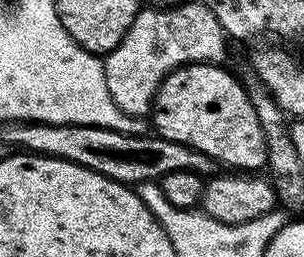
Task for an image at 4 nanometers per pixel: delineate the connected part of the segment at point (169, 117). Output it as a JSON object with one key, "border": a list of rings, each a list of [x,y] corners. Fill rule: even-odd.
{"border":[[[199,63],[184,65],[174,69],[162,81],[157,95],[152,102],[152,118],[157,136],[184,143],[204,155],[208,155],[219,166],[231,165],[234,171],[258,171],[266,163],[266,144],[264,131],[260,131],[260,119],[256,119],[256,111],[246,94],[246,86],[237,81],[228,70],[222,69],[218,63]]]}

